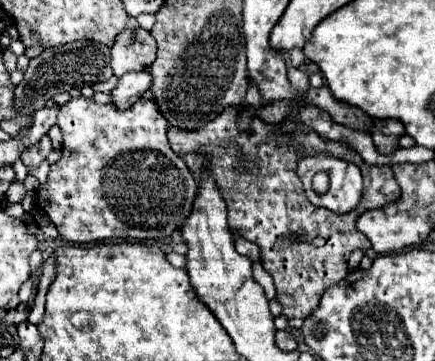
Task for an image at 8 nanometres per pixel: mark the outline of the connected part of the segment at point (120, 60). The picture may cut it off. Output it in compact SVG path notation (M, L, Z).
M130 19L128 27L116 35L110 55L110 67L116 77L130 71L144 71L156 59L156 41L134 19Z

